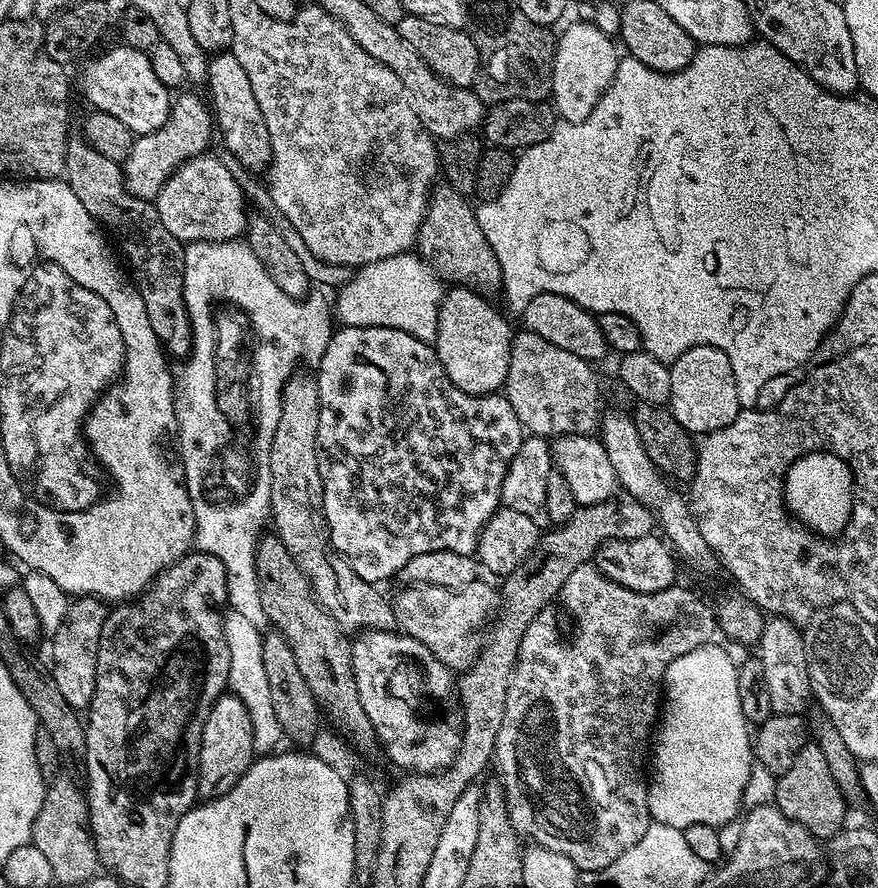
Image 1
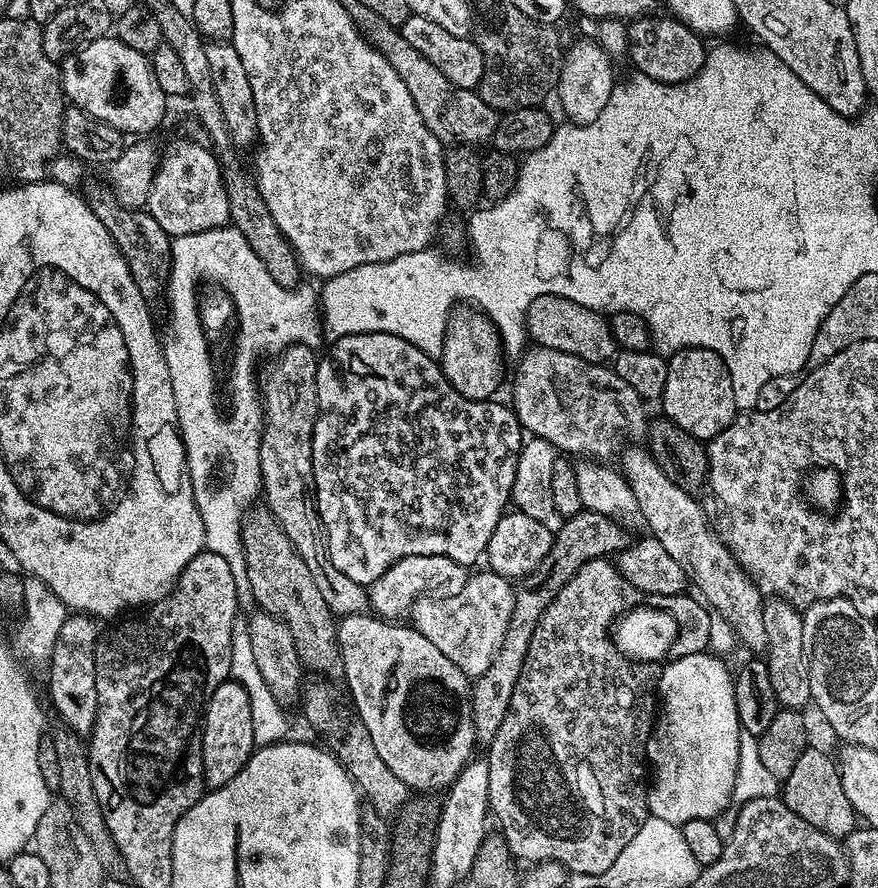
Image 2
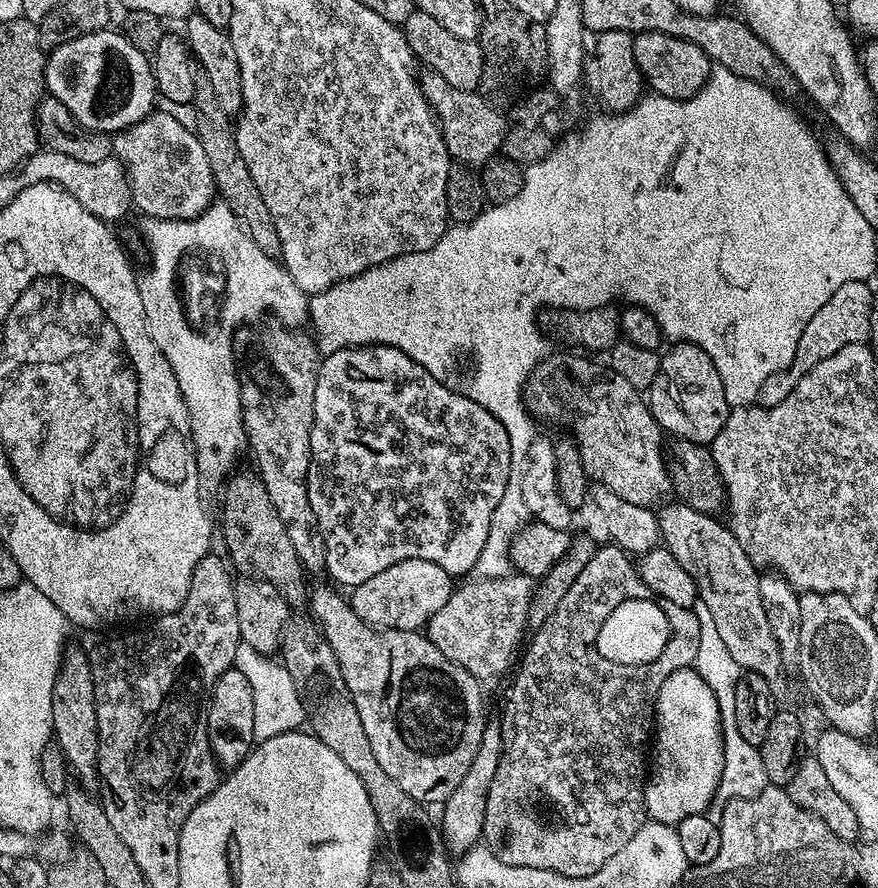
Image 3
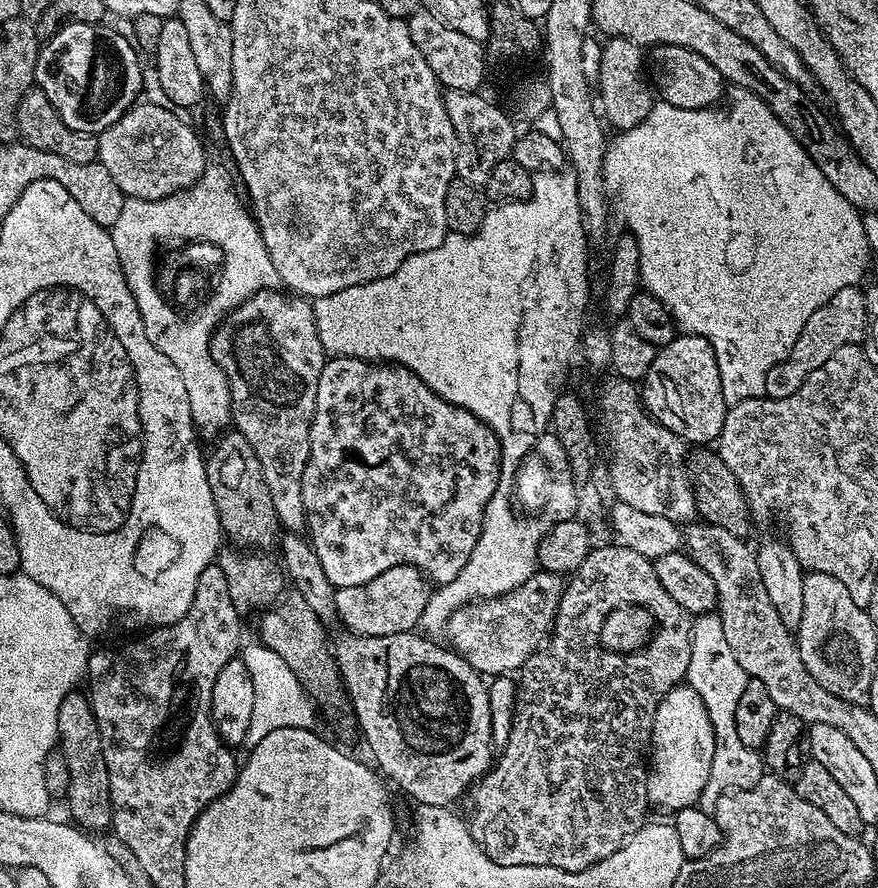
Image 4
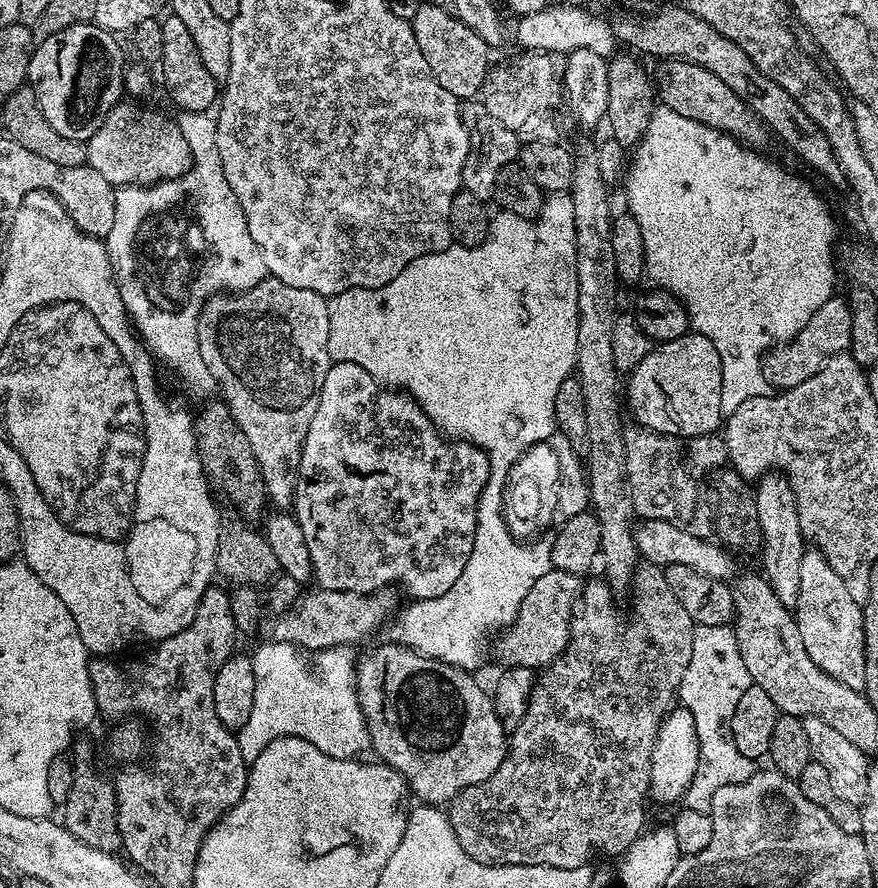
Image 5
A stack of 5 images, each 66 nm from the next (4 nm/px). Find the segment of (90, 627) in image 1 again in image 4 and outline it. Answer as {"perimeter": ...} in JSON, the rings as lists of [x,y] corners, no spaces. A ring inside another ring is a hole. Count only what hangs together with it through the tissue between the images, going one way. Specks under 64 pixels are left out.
{"perimeter":[[[73,691],[61,702],[58,710],[58,751],[66,758],[70,770],[70,786],[66,797],[68,812],[81,829],[97,834],[112,827],[112,803],[110,802],[110,774],[106,770],[106,758],[102,754],[102,734],[94,718],[92,705],[83,691]]]}

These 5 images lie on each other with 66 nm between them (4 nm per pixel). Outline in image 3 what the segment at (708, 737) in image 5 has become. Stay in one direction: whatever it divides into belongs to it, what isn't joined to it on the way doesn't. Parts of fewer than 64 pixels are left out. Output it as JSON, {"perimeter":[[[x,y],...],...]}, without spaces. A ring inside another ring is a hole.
{"perimeter":[[[697,599],[692,609],[696,615],[697,623],[696,663],[694,667],[702,679],[714,690],[716,701],[719,704],[720,724],[723,726],[724,764],[717,795],[729,799],[757,796],[767,788],[769,783],[759,747],[747,742],[737,726],[734,691],[737,689],[738,678],[742,675],[742,670],[731,657],[730,650],[727,649],[723,637],[719,634],[719,629],[715,626],[714,614],[707,609],[706,603]]]}

